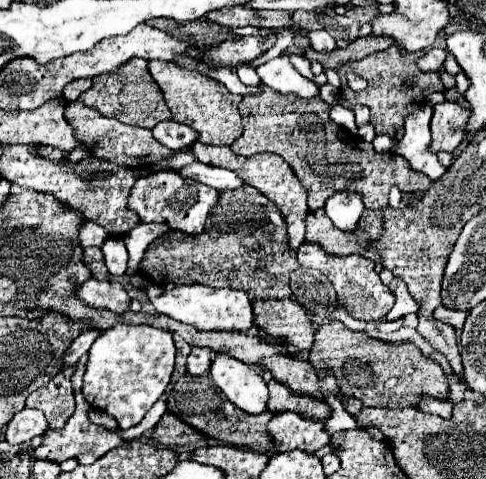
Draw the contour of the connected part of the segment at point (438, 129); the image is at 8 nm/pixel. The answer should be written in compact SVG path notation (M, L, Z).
M438 103L434 105L432 117L432 151L454 153L466 135L466 121L470 111L458 103Z

